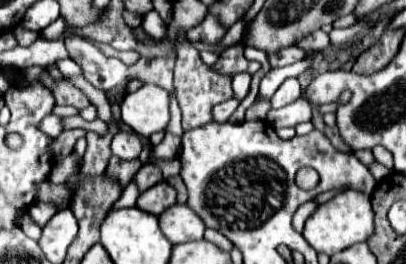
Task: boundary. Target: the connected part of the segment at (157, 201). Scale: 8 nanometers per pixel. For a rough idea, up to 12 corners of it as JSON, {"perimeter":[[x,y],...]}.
{"perimeter":[[167,182],[139,194],[137,208],[159,216],[175,204]]}

